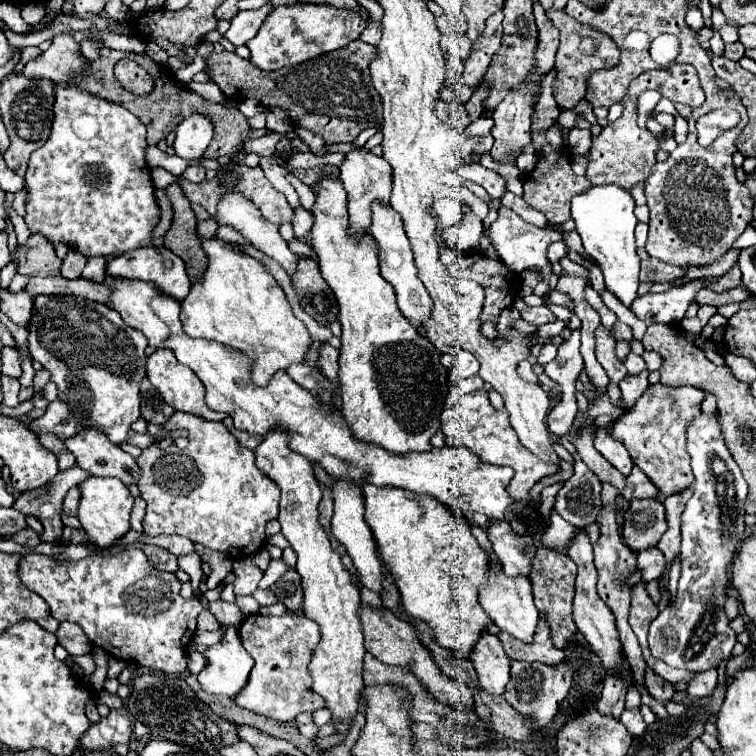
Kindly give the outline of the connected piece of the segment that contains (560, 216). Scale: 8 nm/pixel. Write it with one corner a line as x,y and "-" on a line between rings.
538,133
532,137
532,145
536,147
536,155
538,155
538,163
534,167
534,171
530,171
524,177
524,201
542,211
548,217
550,225
562,225
570,219
570,197
584,193
584,189
590,187
590,183
584,177
574,175
572,167
570,167
570,153
566,147
562,149
554,149
546,143
544,133

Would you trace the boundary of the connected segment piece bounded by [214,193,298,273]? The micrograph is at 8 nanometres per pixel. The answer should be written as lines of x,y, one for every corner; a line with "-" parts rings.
226,193
220,197
218,201
218,211
216,211
216,223
218,225
228,225
232,227
234,231
238,231
250,245
254,245
256,249
260,249
262,253
266,253
268,257
276,259
284,269
286,273
292,273
292,269
296,269
296,263
298,263
298,257
288,249
286,241
280,237
278,233
278,225
274,223
268,223
262,213
252,205
252,201
248,201
242,193

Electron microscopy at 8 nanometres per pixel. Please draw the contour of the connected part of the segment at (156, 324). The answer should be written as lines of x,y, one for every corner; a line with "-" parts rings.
106,275
102,281
108,289
110,289
110,299
108,299
108,307
114,309
116,313
120,313
120,317
124,319
124,323
132,329
138,329
146,335
148,345
154,349
170,349
174,351
176,359
182,365
188,365
198,379
204,383
206,387
206,403
210,409
214,411
222,411
228,413
234,419
234,427
242,429
250,435
260,435
266,437
272,429
282,427
288,437
290,443
288,447
300,455
304,455
312,465
320,465
332,479
346,479
352,481
356,487
362,487
364,483
372,483
376,487
398,487
398,489
406,489
412,491
416,495
430,495
436,501
440,501
442,505
450,507
458,517
462,517
464,521
470,521
472,525
478,525
482,529
486,529
486,525
490,525
492,519
504,519
506,509
512,505
512,497
508,495
506,487
514,475
514,471
510,467
498,467
498,465
490,465
484,463
482,459
478,459
470,449
466,447
432,447
430,451
422,451
422,453
406,453
406,455
396,455
386,451
380,445
374,443
366,443
356,439
350,433
350,427
342,415
340,409
336,409
334,405
320,405
318,397
312,395
310,391
302,389
298,383
294,383
286,371
276,373
276,377
272,377
272,381
266,387
256,387
250,381
250,359
242,357
242,353
234,353
230,349
226,349
224,345
218,345
214,341
206,341
206,339
192,339
184,333
182,323
178,319
180,313
180,301
176,301
174,297
162,293
160,289
156,289
156,285
146,283
146,281
128,281
128,279
118,279
118,277
110,277

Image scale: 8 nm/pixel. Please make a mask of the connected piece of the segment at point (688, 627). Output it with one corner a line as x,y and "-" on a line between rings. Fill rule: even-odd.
698,413
692,421
688,421
686,439
686,449
692,457
694,495
682,513
682,575
678,581
676,599
650,623
648,643
652,657
664,661
666,665
702,673
708,669
718,669
718,665
730,657
736,643
736,635
724,615
724,603
732,557
746,539
744,501
748,489
726,447
716,413
-
712,457
720,457
726,463
726,473
720,477
712,475

